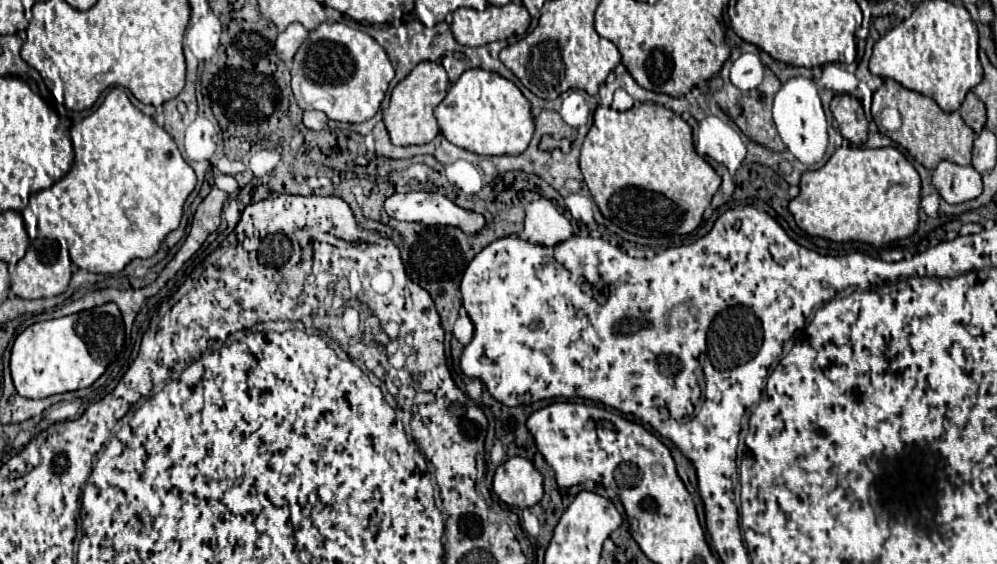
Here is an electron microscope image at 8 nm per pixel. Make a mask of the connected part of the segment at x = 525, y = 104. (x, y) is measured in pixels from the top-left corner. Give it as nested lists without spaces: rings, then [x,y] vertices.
[[[485,69],[465,71],[437,105],[435,117],[445,139],[477,155],[519,155],[527,149],[534,133],[531,105],[519,87]]]

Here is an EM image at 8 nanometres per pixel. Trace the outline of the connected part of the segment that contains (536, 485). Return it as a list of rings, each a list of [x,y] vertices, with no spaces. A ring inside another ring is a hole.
[[[525,457],[501,463],[493,477],[493,491],[509,507],[529,509],[543,497],[543,475]]]

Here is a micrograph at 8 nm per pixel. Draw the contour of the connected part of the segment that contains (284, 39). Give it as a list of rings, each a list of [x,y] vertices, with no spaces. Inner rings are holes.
[[[291,23],[275,41],[275,53],[281,61],[291,61],[301,43],[307,37],[307,29],[301,23]]]

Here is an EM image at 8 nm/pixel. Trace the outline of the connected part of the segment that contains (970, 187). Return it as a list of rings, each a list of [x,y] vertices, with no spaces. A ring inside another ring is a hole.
[[[941,161],[933,169],[933,187],[947,203],[963,203],[981,195],[981,175],[969,165],[961,167],[951,161]]]

